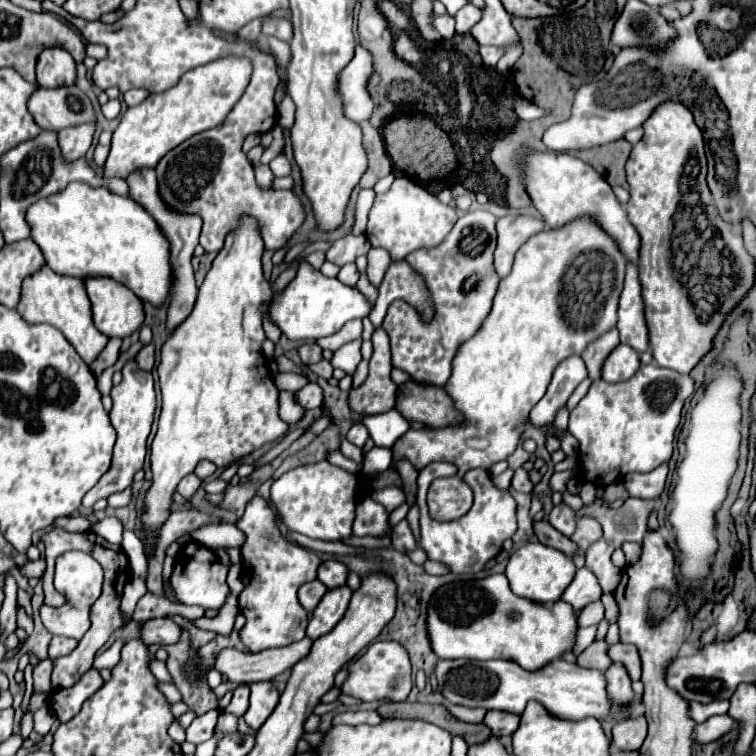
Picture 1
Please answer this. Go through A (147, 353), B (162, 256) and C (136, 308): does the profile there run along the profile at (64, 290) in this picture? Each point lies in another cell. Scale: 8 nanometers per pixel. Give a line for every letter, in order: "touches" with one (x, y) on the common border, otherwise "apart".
A: apart
B: touches (62, 274)
C: touches (91, 312)

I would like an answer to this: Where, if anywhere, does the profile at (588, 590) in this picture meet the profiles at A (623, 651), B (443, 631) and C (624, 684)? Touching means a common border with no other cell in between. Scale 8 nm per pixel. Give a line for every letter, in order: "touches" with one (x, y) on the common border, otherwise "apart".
A: apart
B: touches (570, 604)
C: apart

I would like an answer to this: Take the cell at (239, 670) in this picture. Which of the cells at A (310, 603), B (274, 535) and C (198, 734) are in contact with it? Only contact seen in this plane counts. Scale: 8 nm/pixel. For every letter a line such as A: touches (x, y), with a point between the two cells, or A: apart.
A: apart
B: touches (276, 647)
C: apart

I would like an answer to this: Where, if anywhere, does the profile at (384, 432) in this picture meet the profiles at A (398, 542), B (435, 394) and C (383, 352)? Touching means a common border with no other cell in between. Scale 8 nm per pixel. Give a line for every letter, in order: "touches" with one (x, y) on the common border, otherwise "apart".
A: apart
B: touches (400, 414)
C: touches (381, 412)

